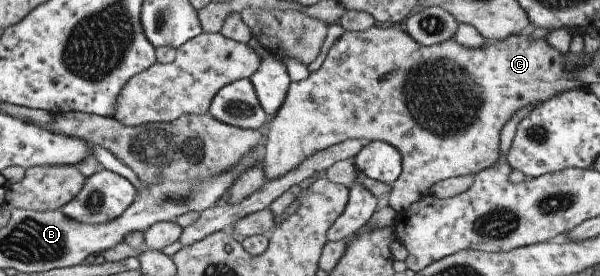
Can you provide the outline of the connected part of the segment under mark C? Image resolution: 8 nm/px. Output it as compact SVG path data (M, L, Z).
M391 24L383 25L382 28L381 26L373 25L367 30L357 32L343 29L342 34L335 39L328 49L320 68L309 74L302 81L297 79L291 81L284 101L275 113L273 120L271 120L269 130L262 143L260 167L264 176L264 182L281 178L286 172L293 170L312 154L344 140L364 138L368 141L381 141L393 146L401 155L399 176L392 182L389 194L387 194L388 206L399 214L400 211L409 208L412 202L428 194L432 184L438 183L443 179L474 175L487 167L491 167L498 157L500 132L504 124L513 118L519 109L523 109L528 105L537 106L542 101L546 101L560 92L584 87L582 82L577 77L572 76L572 72L564 67L567 53L551 48L546 43L546 39L533 39L529 35L528 32L524 31L506 36L501 40L486 41L485 46L481 46L481 48L468 48L459 45L453 37L431 46L425 46L413 40L405 31Z

